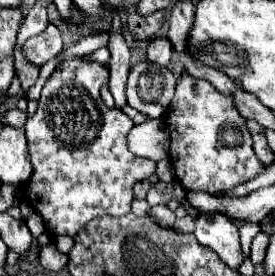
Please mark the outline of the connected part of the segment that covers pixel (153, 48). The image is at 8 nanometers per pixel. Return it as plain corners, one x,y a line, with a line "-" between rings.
158,36
158,38
152,38
150,44
148,44
148,60
156,62
156,64
162,64
162,66
168,66
170,58
172,58
172,42
166,38
166,36

